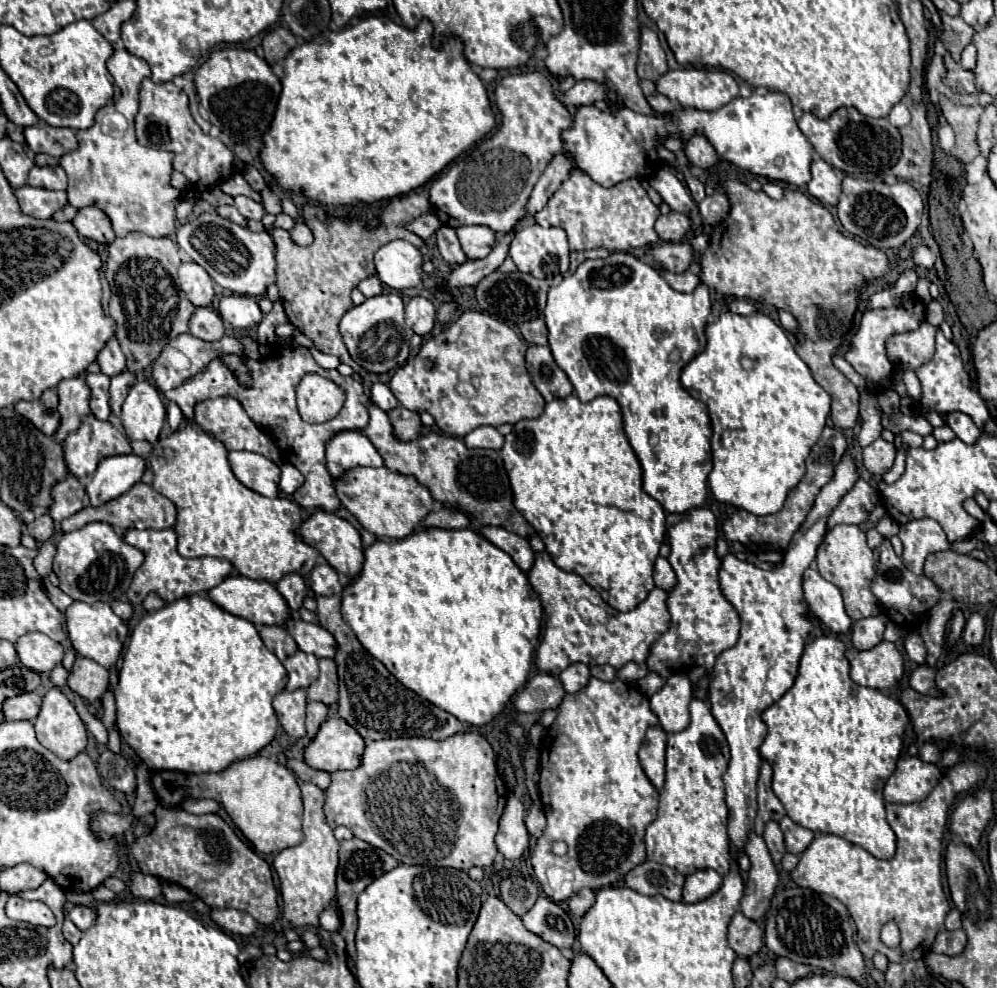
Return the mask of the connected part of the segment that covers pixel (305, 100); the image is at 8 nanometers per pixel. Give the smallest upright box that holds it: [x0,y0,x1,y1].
[261,16,495,205]

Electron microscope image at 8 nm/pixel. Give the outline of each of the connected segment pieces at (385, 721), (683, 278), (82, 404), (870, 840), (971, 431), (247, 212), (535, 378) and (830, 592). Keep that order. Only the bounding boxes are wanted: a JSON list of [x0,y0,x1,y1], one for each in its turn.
[[317,595,465,739],[663,261,700,293],[55,375,89,441],[759,635,909,859],[945,411,981,445],[233,195,265,221],[525,345,573,401],[803,567,851,633]]

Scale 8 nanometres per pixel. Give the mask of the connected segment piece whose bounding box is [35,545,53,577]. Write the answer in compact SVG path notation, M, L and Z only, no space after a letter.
M45 545L41 547L41 555L37 555L37 559L35 559L35 569L37 569L37 573L41 575L41 577L49 577L49 573L51 573L51 555L47 557L47 555L43 555L43 551L45 551Z

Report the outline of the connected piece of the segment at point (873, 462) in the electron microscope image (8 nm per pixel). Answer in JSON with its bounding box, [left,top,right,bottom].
[863,439,895,475]

